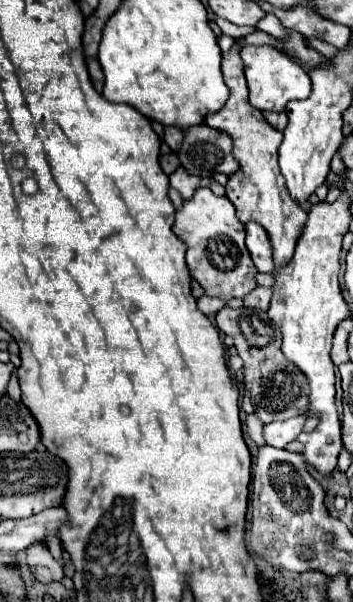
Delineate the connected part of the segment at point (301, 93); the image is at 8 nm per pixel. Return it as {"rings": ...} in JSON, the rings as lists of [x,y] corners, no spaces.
{"rings":[[[246,45],[242,47],[242,63],[244,63],[244,75],[250,89],[250,103],[260,111],[284,111],[286,103],[292,99],[306,99],[310,95],[310,77],[300,67],[294,65],[294,61],[272,47],[254,47]]]}

